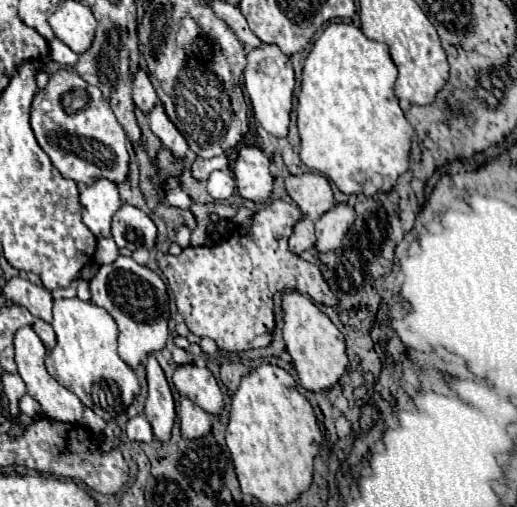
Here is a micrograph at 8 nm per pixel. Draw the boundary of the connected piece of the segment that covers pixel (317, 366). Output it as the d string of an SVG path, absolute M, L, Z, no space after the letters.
M284 292L282 308L284 308L284 342L288 354L292 356L302 388L310 392L324 392L332 388L348 366L344 334L330 322L330 318L324 312L320 312L314 306L314 302L308 296L302 296L298 292Z

